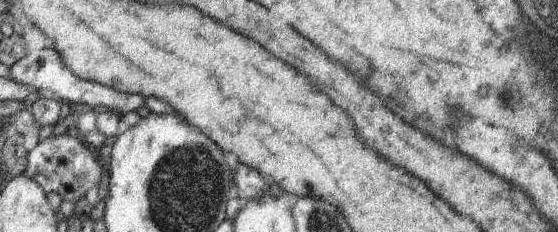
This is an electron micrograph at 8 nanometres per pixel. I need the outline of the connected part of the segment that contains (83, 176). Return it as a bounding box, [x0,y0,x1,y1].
[24,134,101,203]

